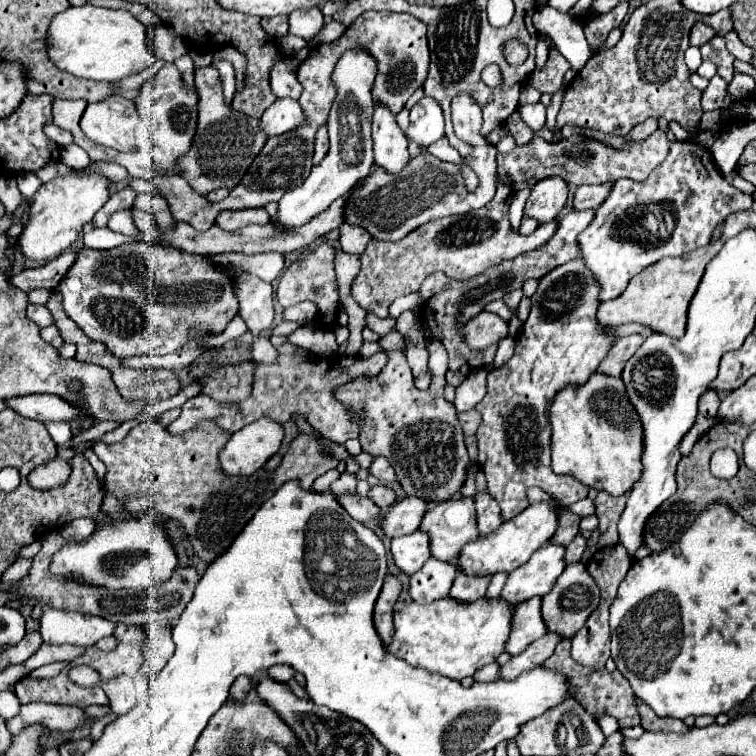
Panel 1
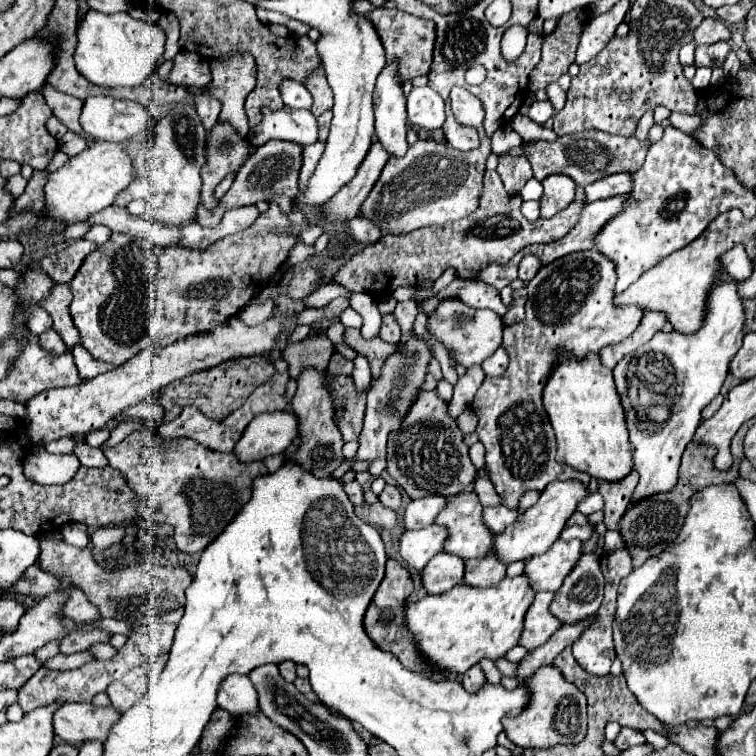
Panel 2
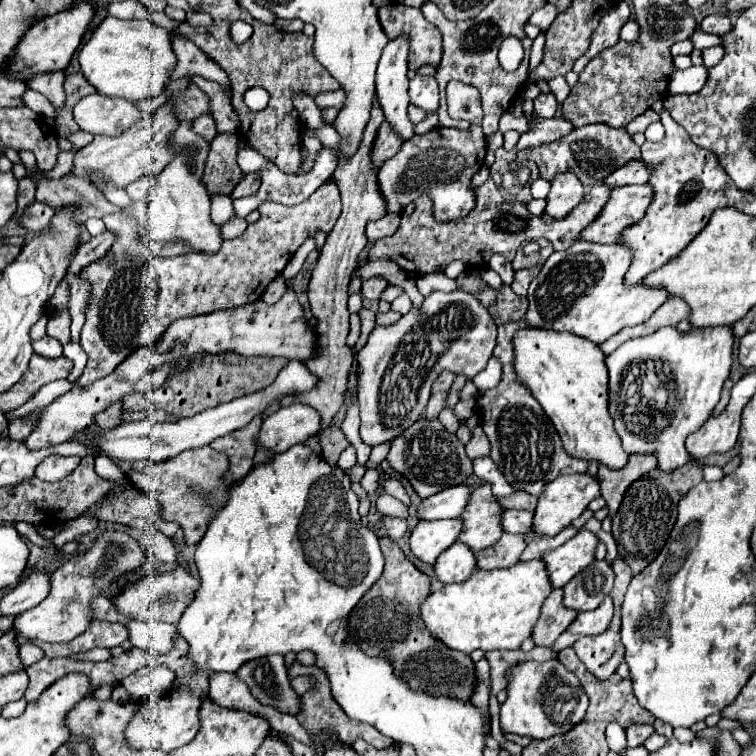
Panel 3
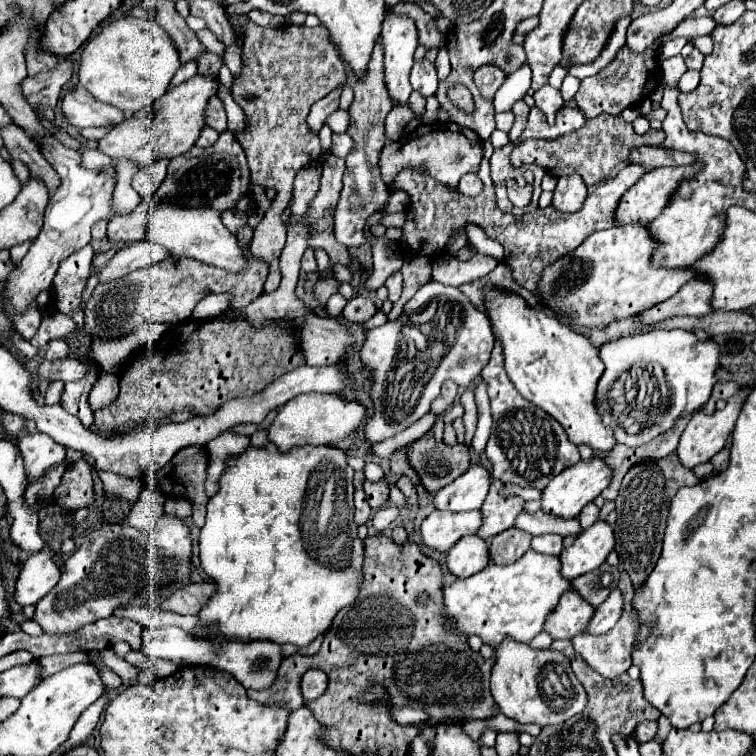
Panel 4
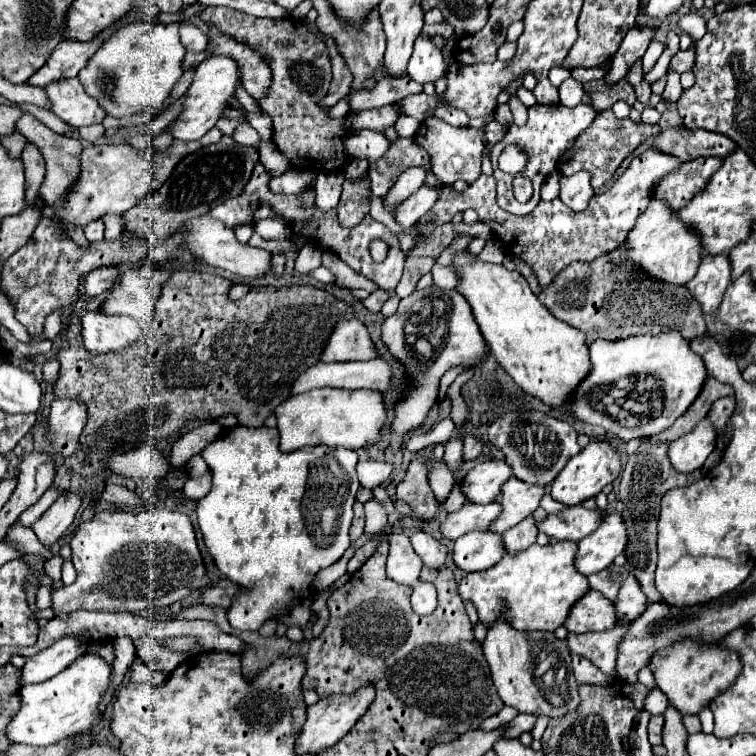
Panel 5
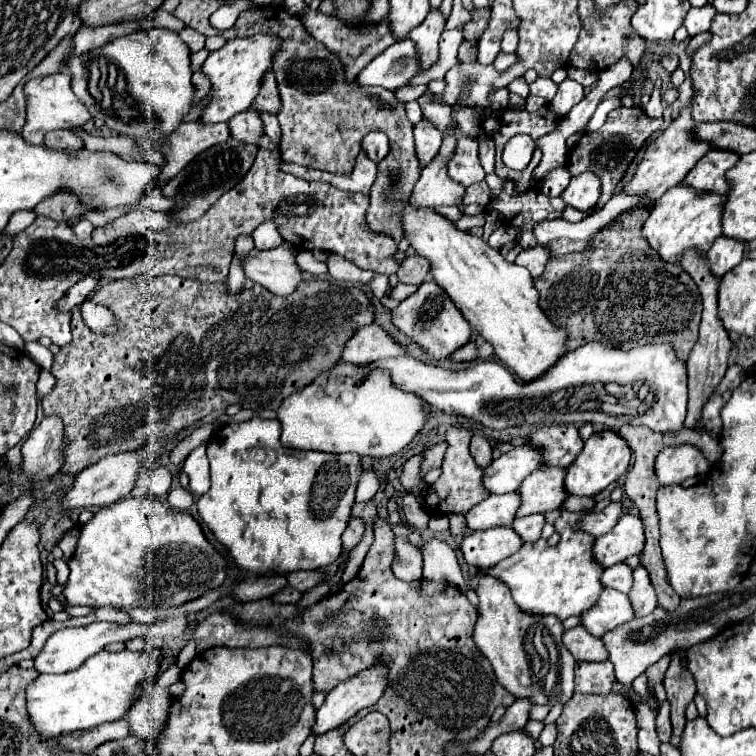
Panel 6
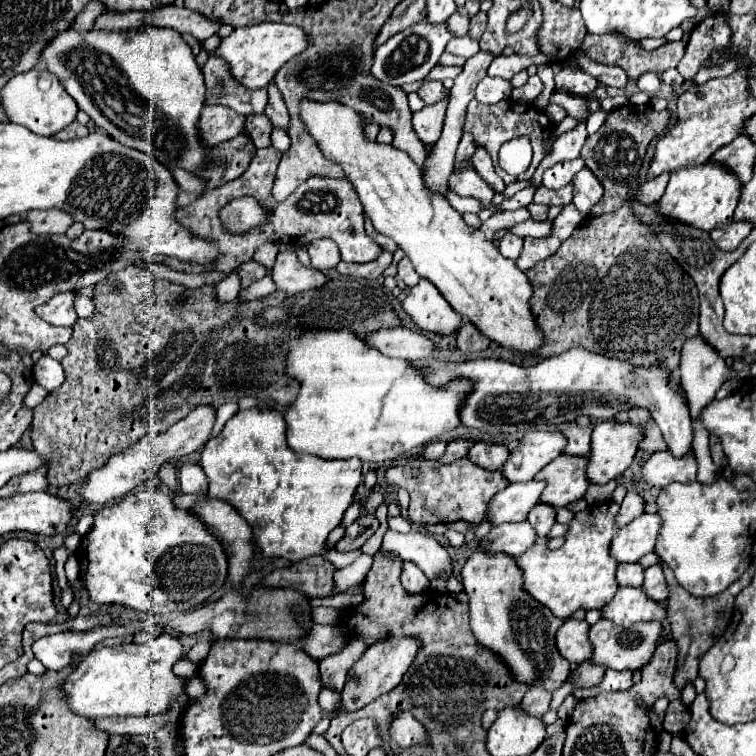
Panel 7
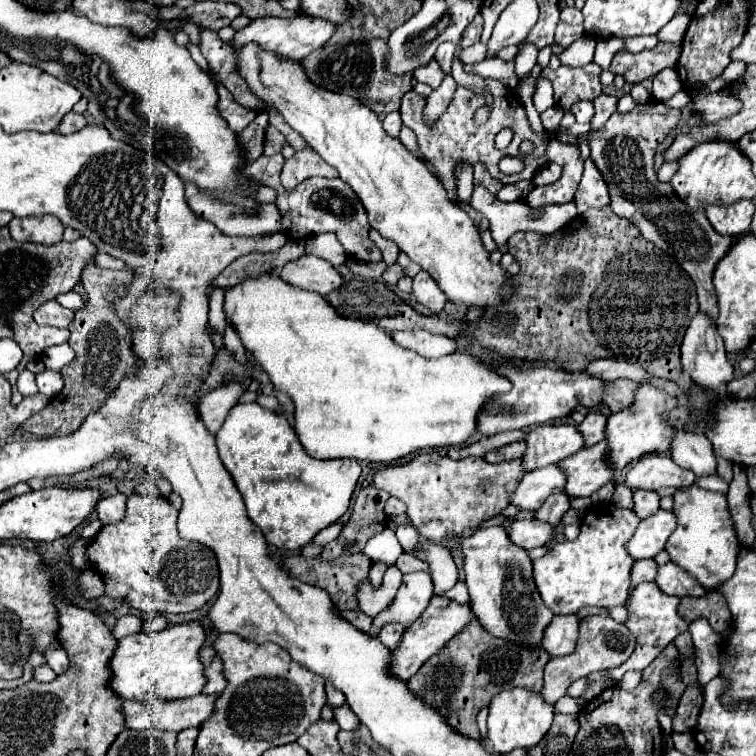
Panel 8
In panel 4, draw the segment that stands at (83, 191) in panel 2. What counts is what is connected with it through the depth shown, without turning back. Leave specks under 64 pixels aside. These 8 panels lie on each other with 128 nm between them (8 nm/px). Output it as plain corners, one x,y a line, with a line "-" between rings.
196,74
190,80
182,82
176,88
170,88
160,100
156,100
156,104
152,106
154,110
154,118
148,118
142,124
140,112
134,114
132,118
128,118
126,122
114,126
100,142
98,148
108,154
110,158
116,156
126,156
134,162
138,162
140,166
148,166
152,164
154,158
176,158
184,152
188,152
194,142
200,136
200,128
204,128
206,124
206,108
208,108
208,100
210,96
214,96
218,92
218,78
216,76
208,76
208,74

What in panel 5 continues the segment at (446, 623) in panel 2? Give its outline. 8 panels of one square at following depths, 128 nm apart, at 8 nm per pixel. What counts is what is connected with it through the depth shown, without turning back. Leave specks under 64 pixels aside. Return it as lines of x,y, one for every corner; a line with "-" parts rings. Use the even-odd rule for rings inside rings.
558,542
552,546
532,544
520,552
520,556
506,554
488,570
466,574
458,594
462,600
476,604
478,616
486,626
490,626
500,614
506,614
518,630
556,630
568,618
572,604
576,604
576,600
590,590
588,578
576,572
574,566
576,548
576,542
-
502,602
506,602
506,610

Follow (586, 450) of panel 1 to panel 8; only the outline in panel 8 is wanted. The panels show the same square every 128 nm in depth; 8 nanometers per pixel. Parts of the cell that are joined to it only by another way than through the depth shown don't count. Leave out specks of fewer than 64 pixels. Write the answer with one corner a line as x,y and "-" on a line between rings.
256,42
242,48
232,46
232,52
236,56
236,68
246,80
252,94
258,96
266,106
276,108
284,116
284,120
298,134
302,134
310,148
338,170
340,178
358,194
360,202
364,204
370,226
376,228
384,238
396,242
402,252
406,252
416,264
420,264
422,270
426,270
438,282
442,292
452,302
466,306
490,306
502,300
500,286
506,282
504,270
500,268
500,264
492,264
488,260
488,252
482,248
478,228
468,212
446,196
444,186
428,170
424,160
408,152
400,140
384,132
382,122
372,110
368,110
366,104
356,100
354,96
314,86
312,80
306,78
306,72
298,60
284,60
282,56
274,56
274,52
260,48

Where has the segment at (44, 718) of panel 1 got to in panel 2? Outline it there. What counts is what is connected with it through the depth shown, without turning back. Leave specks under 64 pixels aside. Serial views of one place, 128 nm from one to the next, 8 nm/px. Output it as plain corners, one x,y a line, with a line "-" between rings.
92,702
62,704
54,714
54,732
68,744
82,744
82,740
104,740
110,728
120,720
114,706
94,706

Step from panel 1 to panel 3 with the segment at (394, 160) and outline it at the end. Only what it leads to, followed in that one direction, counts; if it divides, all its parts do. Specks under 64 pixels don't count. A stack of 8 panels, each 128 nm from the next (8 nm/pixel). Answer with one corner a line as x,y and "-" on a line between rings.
398,36
396,40
390,40
382,52
382,58
378,62
376,70
376,96
378,104
384,110
386,122
392,124
392,128
402,136
402,140
408,140
414,136
414,124
410,122
406,108
410,104
408,100
408,36

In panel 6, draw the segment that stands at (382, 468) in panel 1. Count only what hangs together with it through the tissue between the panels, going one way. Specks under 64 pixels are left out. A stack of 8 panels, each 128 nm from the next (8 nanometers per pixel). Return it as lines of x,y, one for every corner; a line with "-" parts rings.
432,280
422,282
420,288
402,300
394,310
392,310
392,322
398,326
406,336
410,336
414,342
418,342
422,348
428,350
428,354
438,360
444,356
450,356
456,348
464,346
470,340
472,328
470,324
462,318
462,314
456,310
448,294

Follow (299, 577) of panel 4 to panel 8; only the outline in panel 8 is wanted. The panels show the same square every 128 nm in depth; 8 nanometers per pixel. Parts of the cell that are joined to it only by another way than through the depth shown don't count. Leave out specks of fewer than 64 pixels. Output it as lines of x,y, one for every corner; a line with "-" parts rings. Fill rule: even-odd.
256,402
236,404
230,410
224,426
216,432
216,444
222,464
232,474
238,490
244,496
250,520
264,532
268,544
286,550
306,546
322,528
334,524
348,510
352,492
362,472
356,460
316,460
308,456
288,420
282,414
266,410
-
386,527
381,533
373,536
362,549
373,561
383,561
388,566
395,563
403,553
403,549
395,535
395,532

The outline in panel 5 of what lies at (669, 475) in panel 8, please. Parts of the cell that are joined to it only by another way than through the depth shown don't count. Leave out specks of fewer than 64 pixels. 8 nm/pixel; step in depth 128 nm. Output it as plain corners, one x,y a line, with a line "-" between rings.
702,420
694,428
694,432
684,434
670,444
668,458
678,472
690,474
704,466
706,458
714,450
714,442
716,442
716,432
712,424
708,420

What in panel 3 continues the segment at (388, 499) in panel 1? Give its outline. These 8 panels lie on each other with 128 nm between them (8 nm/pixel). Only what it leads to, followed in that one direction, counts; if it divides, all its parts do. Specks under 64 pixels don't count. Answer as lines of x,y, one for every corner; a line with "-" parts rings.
398,478
386,480
386,482
384,482
384,492
388,492
388,494
394,496
394,498
398,498
402,504
410,506
410,498
408,498
408,494
406,494
406,490
404,490
404,486
402,486
402,482
400,482

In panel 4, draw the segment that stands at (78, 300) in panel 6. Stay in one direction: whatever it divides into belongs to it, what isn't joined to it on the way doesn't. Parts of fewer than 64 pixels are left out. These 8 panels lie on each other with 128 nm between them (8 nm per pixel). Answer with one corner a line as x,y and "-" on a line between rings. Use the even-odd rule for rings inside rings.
146,240
138,242
134,246
128,246
124,250
116,252
116,256
112,260
108,260
104,264
104,268
100,270
98,282
100,284
112,282
116,278
126,276
132,270
157,264
170,255
170,252
159,244
151,244
150,242
146,242
-
116,258
118,258
118,262
116,262

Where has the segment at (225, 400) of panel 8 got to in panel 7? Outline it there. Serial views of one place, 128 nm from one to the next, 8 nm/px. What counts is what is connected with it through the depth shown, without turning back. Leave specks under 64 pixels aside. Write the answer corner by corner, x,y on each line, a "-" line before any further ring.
210,404
208,408
194,408
184,420
180,420
178,424
174,424
172,428
168,428
164,434
158,434
156,438
150,440
138,440
134,446
130,446
124,454
116,454
112,456
106,466
98,468
96,472
92,472
88,476
88,480
84,482
80,494
94,504
108,504
114,500
120,500
122,496
126,496
130,490
134,490
136,486
140,486
142,482
150,480
152,476
158,474
160,466
170,460
170,458
182,458
194,452
200,452
204,448
204,444
208,442
210,434
212,434
212,426
216,422
216,408

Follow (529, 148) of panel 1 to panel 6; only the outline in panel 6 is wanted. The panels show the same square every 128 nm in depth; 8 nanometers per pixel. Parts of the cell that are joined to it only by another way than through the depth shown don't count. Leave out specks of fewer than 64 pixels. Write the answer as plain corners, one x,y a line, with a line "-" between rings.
632,106
632,108
616,108
608,114
606,124
598,130
598,132
586,132
578,146
574,146
568,154
568,170
570,174
580,174
580,172
594,172
604,184
602,184
602,196
600,202
594,206
594,212
602,210
602,206
612,198
618,182
624,178
630,162
634,160
636,152
642,148
644,140
648,136
652,136
654,132
660,130
662,126
662,118
650,118
644,114
644,110
640,106

